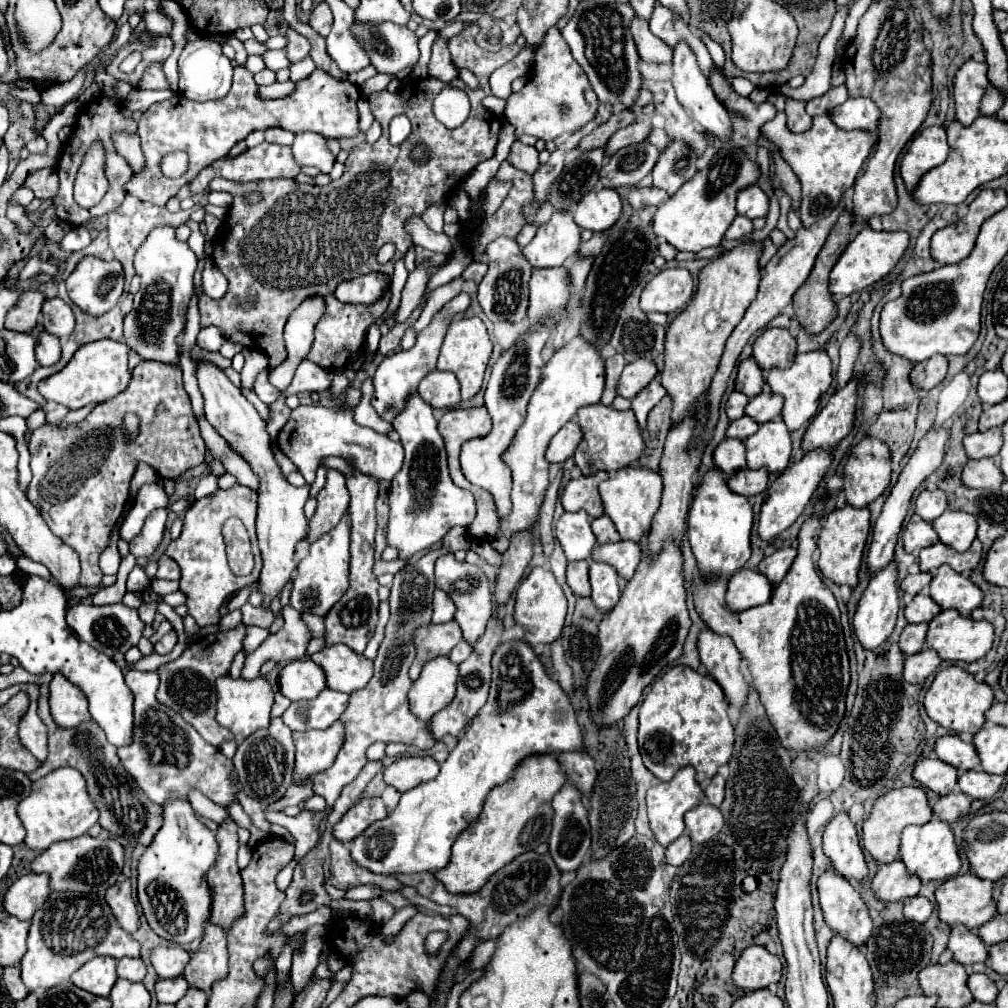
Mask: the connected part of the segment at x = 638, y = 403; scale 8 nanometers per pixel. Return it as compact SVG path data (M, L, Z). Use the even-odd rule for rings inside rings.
M654 378L634 400L632 400L632 410L636 414L636 420L638 420L638 428L644 430L646 428L646 416L648 412L662 400L662 396L666 394L664 386L660 384L658 378Z

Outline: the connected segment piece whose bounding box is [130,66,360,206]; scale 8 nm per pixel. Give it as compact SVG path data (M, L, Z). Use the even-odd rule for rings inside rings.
M234 68L234 82L230 94L210 102L194 102L182 98L182 94L152 104L140 116L140 140L144 152L144 168L132 176L130 194L140 198L142 202L150 202L154 206L164 206L170 198L178 194L178 190L192 182L198 172L212 164L214 160L226 156L230 148L246 138L252 130L266 130L272 126L286 128L294 134L298 132L316 132L324 138L354 138L358 136L358 108L360 90L356 84L348 80L338 80L324 70L314 70L308 78L298 80L292 94L278 100L262 100L256 94L258 86L252 74L244 68ZM182 150L190 158L188 170L172 180L166 178L160 170L160 162L166 154Z

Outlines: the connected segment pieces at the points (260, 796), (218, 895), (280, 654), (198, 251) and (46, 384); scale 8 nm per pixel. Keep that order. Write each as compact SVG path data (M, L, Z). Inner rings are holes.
M272 718L268 728L260 728L254 734L250 734L244 742L238 744L236 756L234 756L234 768L238 772L238 780L242 786L242 792L260 804L270 806L278 798L284 796L286 788L292 784L290 774L294 768L294 740L292 730L284 726L282 718Z
M232 820L224 822L218 828L218 832L216 832L218 858L208 872L208 886L210 886L210 894L212 894L210 920L214 924L220 924L224 930L230 928L230 922L234 922L234 918L242 916L242 878L240 878L240 868L236 866L236 854L238 854L238 834L236 834L236 830L238 830L238 826Z
M292 606L284 608L284 626L272 634L270 638L266 638L248 658L242 670L242 678L252 680L258 676L260 666L266 660L276 660L276 662L292 662L292 660L300 660L306 656L306 648L308 642L312 640L312 632L310 628L302 622L302 614L298 610L292 612Z
M188 220L188 222L186 222L186 225L188 225L191 229L191 235L187 240L187 243L193 252L195 252L197 258L200 259L204 254L205 239L199 230L199 223Z
M90 342L82 346L82 350L76 350L74 358L62 368L60 372L52 374L50 378L44 378L38 384L38 392L52 402L64 404L70 410L78 410L90 402L104 402L126 390L130 382L128 372L128 348L122 342Z

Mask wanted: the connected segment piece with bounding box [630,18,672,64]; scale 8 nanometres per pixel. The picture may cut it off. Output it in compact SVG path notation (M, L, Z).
M634 18L634 24L630 26L630 30L636 40L638 54L644 62L652 62L652 64L670 64L672 62L672 48L650 32L646 20Z

